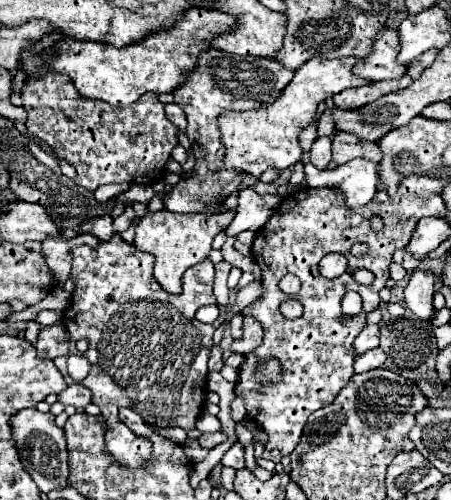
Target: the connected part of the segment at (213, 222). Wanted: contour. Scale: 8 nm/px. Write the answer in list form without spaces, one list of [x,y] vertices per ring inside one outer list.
[[[226,200],[226,212],[218,212],[218,214],[176,214],[170,210],[146,214],[136,228],[134,246],[142,252],[150,252],[156,256],[154,278],[166,292],[178,294],[182,292],[180,278],[186,272],[186,268],[208,258],[214,236],[222,232],[226,224],[230,224],[232,216],[234,216],[232,200]]]

